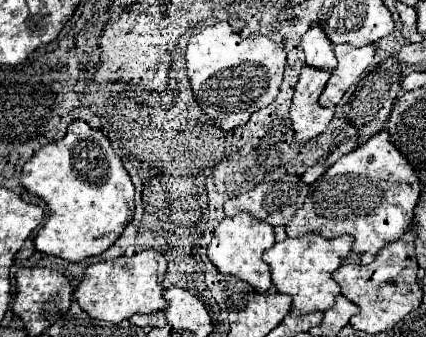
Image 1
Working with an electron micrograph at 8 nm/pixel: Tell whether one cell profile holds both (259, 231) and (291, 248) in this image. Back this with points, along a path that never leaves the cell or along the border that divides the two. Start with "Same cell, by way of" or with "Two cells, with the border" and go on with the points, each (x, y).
Two cells, with the border (272, 285), (270, 267), (268, 267), (268, 264), (262, 259), (262, 255), (268, 249), (271, 249), (277, 242)

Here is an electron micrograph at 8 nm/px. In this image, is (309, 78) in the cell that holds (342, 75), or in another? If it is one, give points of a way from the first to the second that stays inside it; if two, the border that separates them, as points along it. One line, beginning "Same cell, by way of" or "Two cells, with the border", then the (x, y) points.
Two cells, with the border (331, 72), (329, 81), (326, 83), (326, 88), (324, 89), (322, 95), (320, 95), (319, 102), (320, 105), (325, 108), (335, 107)

